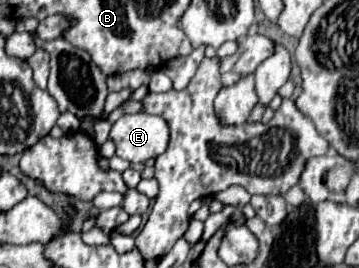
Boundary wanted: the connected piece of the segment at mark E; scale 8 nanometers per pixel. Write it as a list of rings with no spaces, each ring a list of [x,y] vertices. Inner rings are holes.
[[[145,112],[125,114],[111,128],[111,140],[117,146],[117,156],[131,164],[147,162],[167,150],[169,126],[161,116]]]

